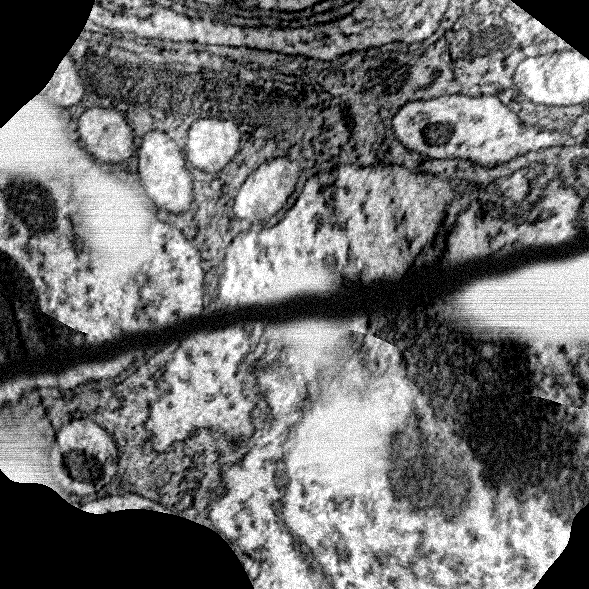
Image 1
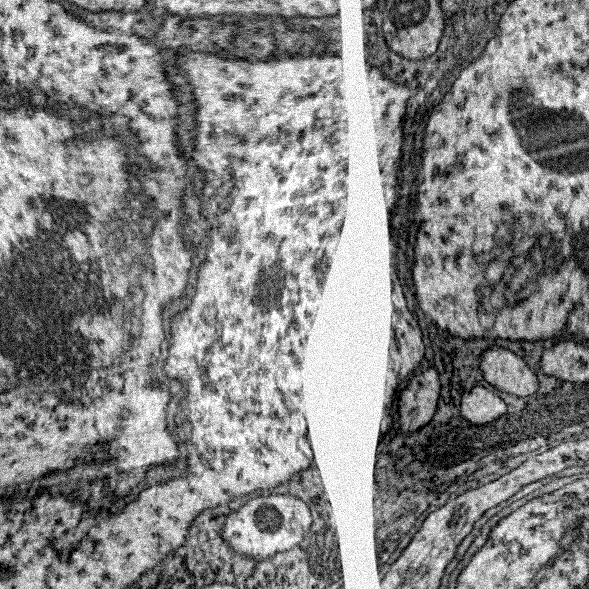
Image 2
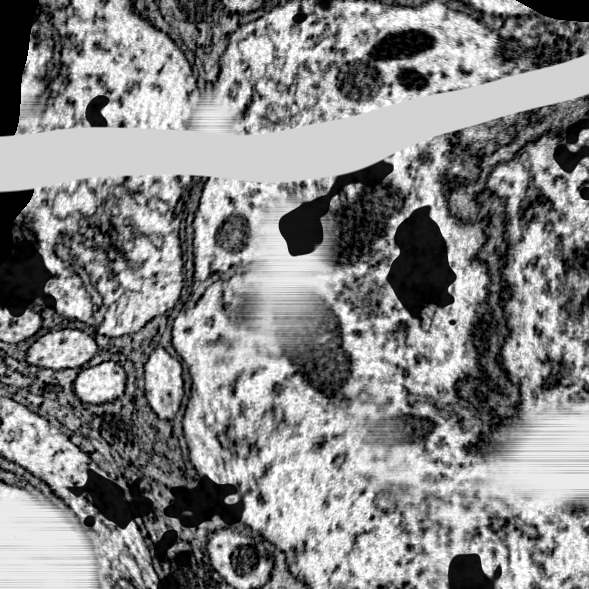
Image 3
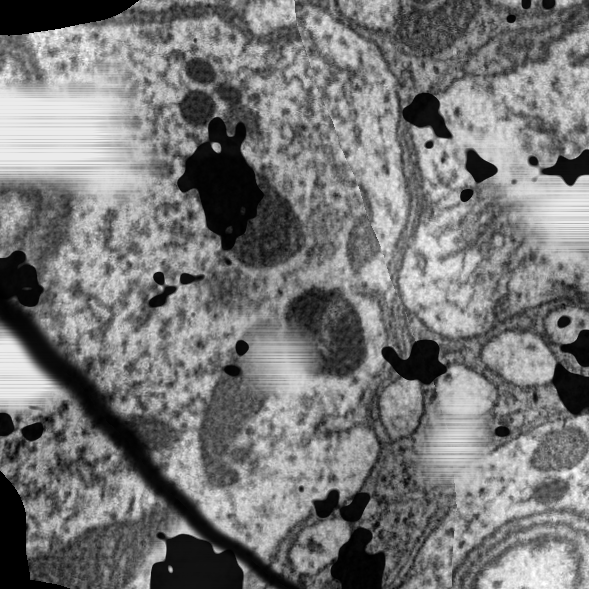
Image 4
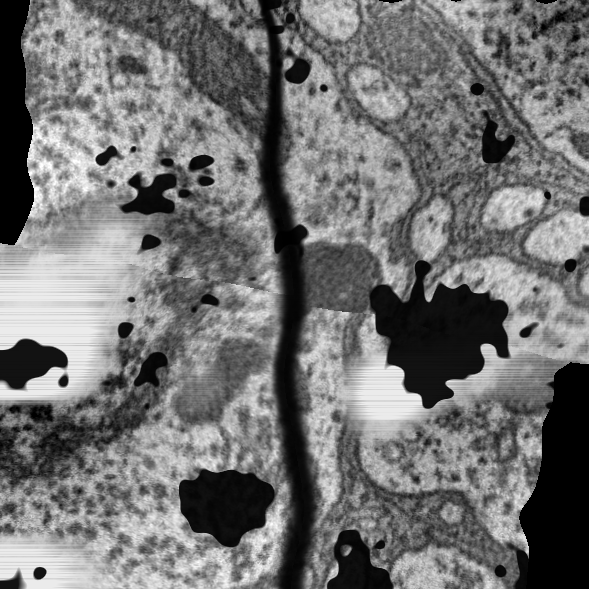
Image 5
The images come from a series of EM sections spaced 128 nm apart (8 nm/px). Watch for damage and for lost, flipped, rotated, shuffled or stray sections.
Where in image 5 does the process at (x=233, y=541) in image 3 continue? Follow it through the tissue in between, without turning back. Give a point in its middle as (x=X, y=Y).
(x=384, y=98)

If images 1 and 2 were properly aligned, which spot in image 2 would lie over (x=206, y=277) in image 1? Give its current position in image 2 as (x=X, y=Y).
(x=415, y=299)

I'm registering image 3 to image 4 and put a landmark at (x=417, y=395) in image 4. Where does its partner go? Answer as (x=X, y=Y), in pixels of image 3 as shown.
(x=147, y=367)

